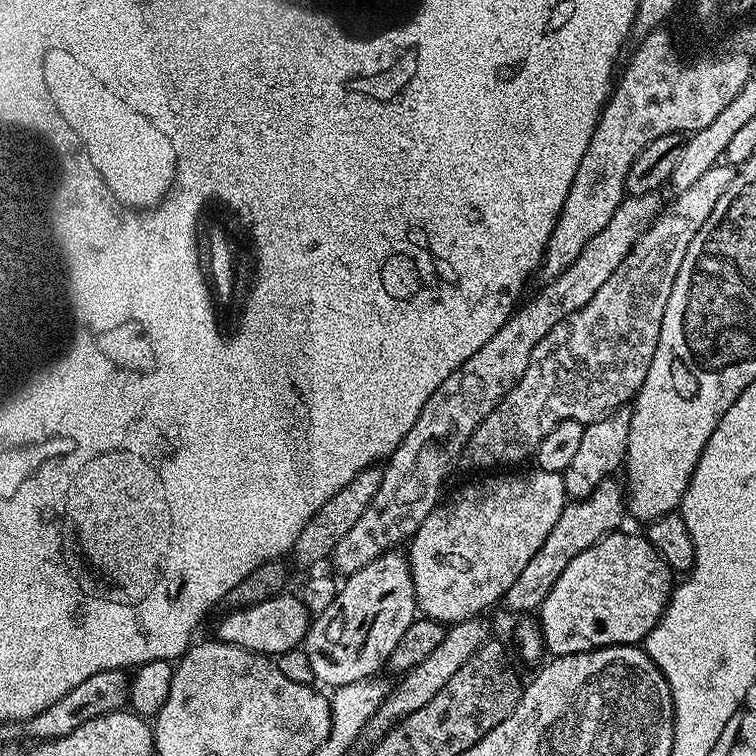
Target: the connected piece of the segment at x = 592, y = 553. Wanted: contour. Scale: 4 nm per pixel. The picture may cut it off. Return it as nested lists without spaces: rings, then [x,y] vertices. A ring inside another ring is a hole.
[[[624,531],[612,532],[590,546],[590,550],[582,550],[582,554],[578,554],[578,558],[574,558],[574,562],[562,570],[558,582],[554,582],[554,590],[546,594],[546,602],[540,604],[540,633],[544,635],[545,649],[552,656],[578,654],[619,644],[639,645],[662,618],[668,599],[672,597],[674,573],[658,550],[650,546],[647,535],[635,536],[632,532]]]

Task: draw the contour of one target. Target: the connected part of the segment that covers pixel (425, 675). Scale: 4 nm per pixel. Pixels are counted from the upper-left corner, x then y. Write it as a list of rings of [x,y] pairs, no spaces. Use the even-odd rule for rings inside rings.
[[[483,615],[471,616],[468,620],[451,625],[445,631],[442,643],[420,665],[414,666],[414,670],[403,673],[397,679],[400,681],[397,682],[396,689],[393,692],[391,689],[385,695],[374,718],[370,718],[370,722],[366,722],[362,733],[365,741],[367,739],[369,742],[381,740],[395,724],[399,724],[401,720],[414,714],[414,710],[422,710],[422,706],[426,706],[426,702],[430,702],[430,698],[434,698],[434,694],[438,694],[438,690],[442,690],[442,686],[446,686],[446,682],[450,682],[450,678],[454,678],[454,674],[458,674],[458,669],[466,662],[470,662],[470,658],[475,652],[490,639],[488,624],[484,619]]]

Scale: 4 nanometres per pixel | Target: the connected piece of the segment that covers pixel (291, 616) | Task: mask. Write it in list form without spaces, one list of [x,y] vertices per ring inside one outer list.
[[[281,594],[266,602],[258,602],[258,606],[240,608],[237,612],[227,613],[214,632],[215,639],[224,644],[236,644],[262,656],[275,658],[286,650],[301,647],[308,633],[310,613],[308,607],[300,601],[299,595]]]

